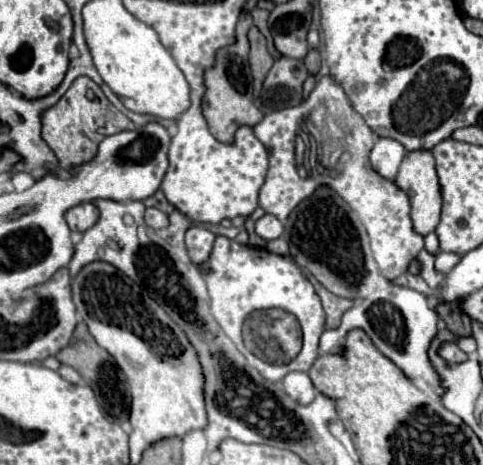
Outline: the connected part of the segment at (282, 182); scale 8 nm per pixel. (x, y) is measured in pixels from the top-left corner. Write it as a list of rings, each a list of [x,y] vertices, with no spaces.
[[[331,77],[319,79],[309,99],[299,107],[265,115],[265,119],[253,127],[253,133],[267,149],[271,149],[267,177],[259,191],[259,207],[265,213],[285,221],[319,185],[329,185],[357,211],[371,237],[371,249],[383,277],[393,281],[407,271],[409,263],[423,249],[423,237],[413,231],[409,217],[409,197],[393,181],[383,179],[369,167],[373,131]]]

